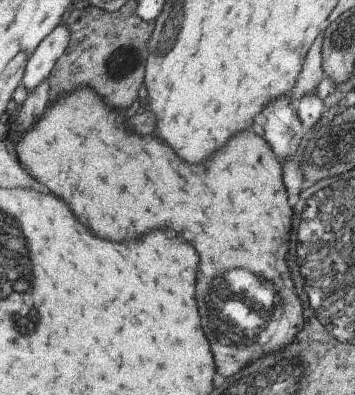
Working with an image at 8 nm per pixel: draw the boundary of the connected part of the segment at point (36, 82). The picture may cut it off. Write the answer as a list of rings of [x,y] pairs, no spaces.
[[[63,24],[49,38],[45,38],[45,42],[41,42],[41,48],[29,60],[29,66],[23,78],[23,86],[27,88],[27,92],[33,92],[37,86],[41,86],[41,82],[51,78],[53,70],[69,50],[71,36],[73,36],[71,28]]]

